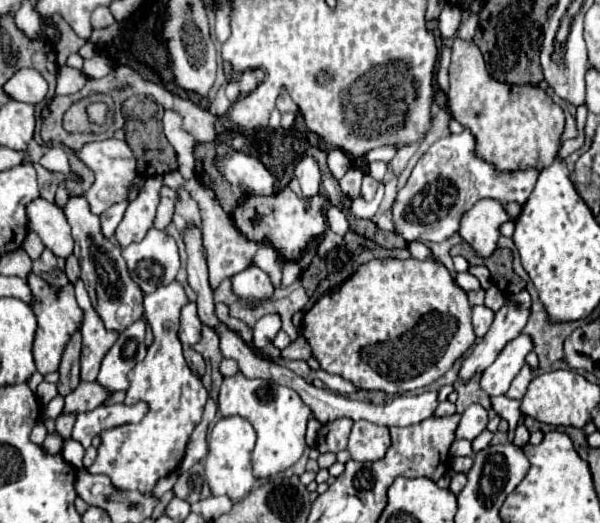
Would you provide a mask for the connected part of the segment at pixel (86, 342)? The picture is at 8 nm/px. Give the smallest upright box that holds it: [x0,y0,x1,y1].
[75,278,119,380]

